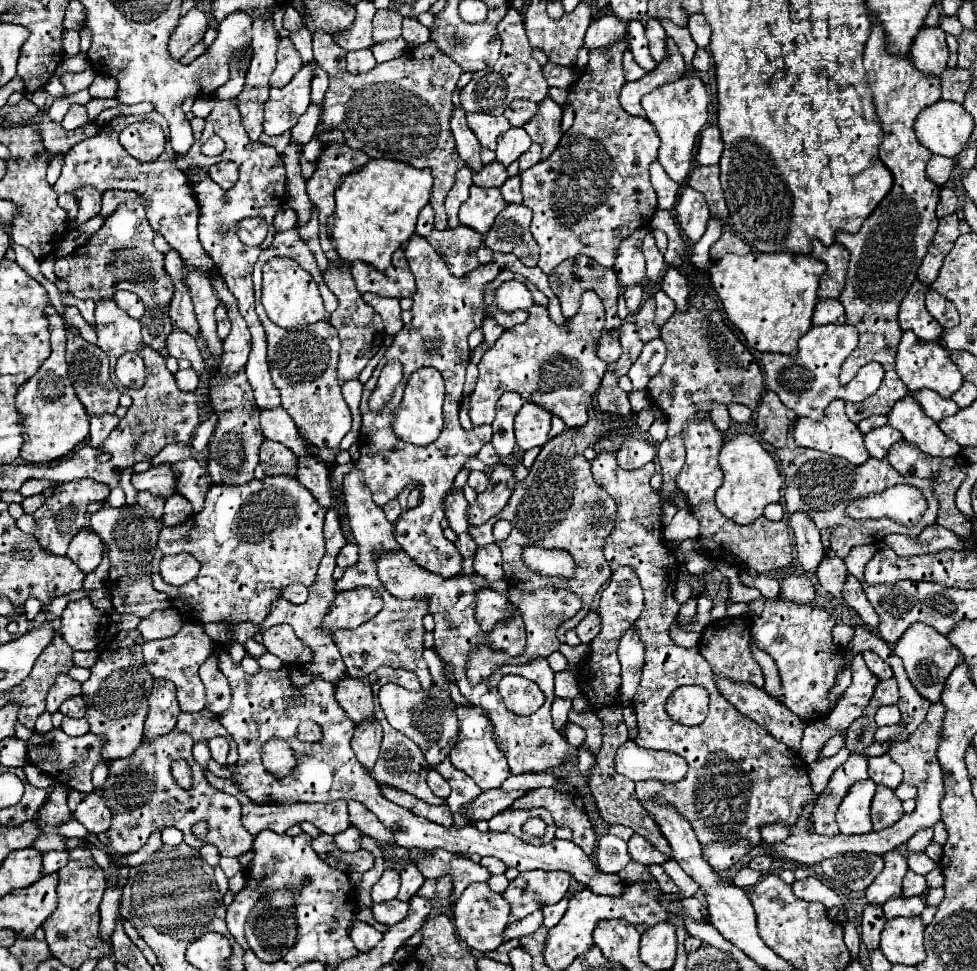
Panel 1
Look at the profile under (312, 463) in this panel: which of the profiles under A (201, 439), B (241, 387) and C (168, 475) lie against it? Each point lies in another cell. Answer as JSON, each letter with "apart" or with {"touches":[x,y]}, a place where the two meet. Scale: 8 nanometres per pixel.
{"A":"apart","B":"apart","C":"apart"}

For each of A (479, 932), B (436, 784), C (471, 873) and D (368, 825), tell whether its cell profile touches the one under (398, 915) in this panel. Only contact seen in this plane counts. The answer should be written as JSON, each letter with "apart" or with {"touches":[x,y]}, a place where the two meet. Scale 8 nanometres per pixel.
{"A":"apart","B":"apart","C":"apart","D":"apart"}

